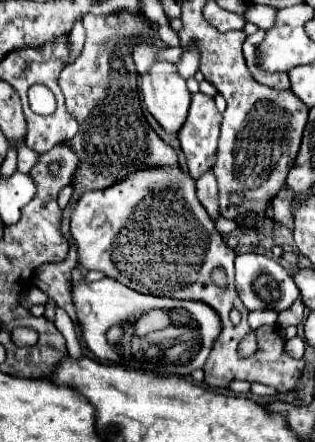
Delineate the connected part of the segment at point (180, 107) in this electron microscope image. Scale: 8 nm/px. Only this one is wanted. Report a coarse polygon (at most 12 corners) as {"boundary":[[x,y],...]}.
{"boundary":[[176,66],[140,78],[144,104],[168,134],[188,118],[190,92]]}

